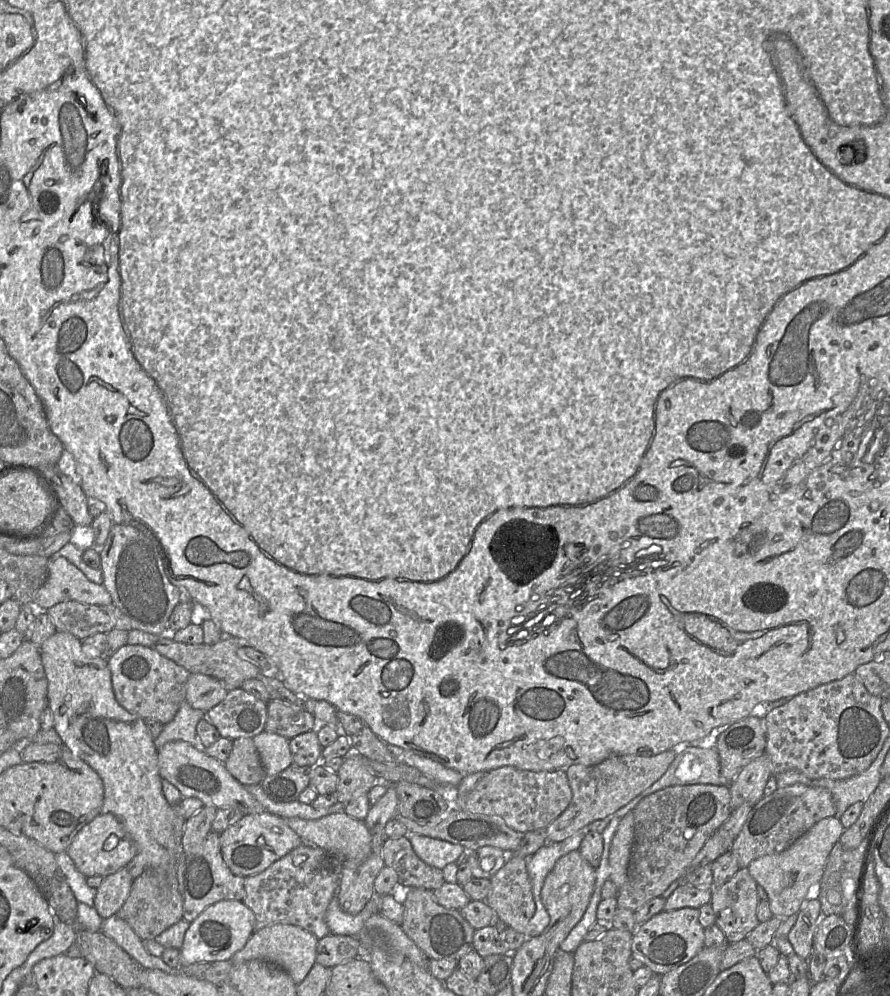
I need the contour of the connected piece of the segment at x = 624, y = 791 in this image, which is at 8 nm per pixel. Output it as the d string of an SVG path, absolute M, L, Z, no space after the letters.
M676 750L655 756L613 755L596 765L574 764L566 768L564 772L572 790L572 800L565 811L545 828L547 843L562 842L590 823L613 815L662 777L674 761Z

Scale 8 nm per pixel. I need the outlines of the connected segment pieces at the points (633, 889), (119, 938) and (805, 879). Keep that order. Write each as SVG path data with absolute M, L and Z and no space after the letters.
M712 784L676 785L659 790L644 798L633 810L635 840L625 883L616 897L619 908L636 911L653 898L659 897L679 877L702 849L708 838L728 820L731 813L729 786Z
M117 914L103 919L100 932L113 939L144 969L159 969L169 974L175 974L181 971L181 968L172 968L167 965L161 957L150 954L143 946L142 939Z
M836 816L824 818L815 823L786 850L759 857L749 864L747 869L750 875L768 895L773 916L782 922L789 916L798 914L809 888L822 879L828 856L844 830L840 819Z

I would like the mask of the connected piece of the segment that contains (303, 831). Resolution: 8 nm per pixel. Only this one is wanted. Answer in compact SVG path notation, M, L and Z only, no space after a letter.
M345 813L331 814L317 820L286 818L285 822L304 843L313 843L325 850L340 853L348 863L361 863L371 853L372 835L364 821L354 819Z

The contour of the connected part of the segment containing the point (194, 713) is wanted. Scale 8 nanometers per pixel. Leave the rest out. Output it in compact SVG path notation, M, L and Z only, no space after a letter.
M184 701L174 719L163 725L160 735L154 739L157 752L166 743L175 740L186 741L196 749L204 751L205 747L196 733L196 726L203 718L206 718L205 712L192 708Z

